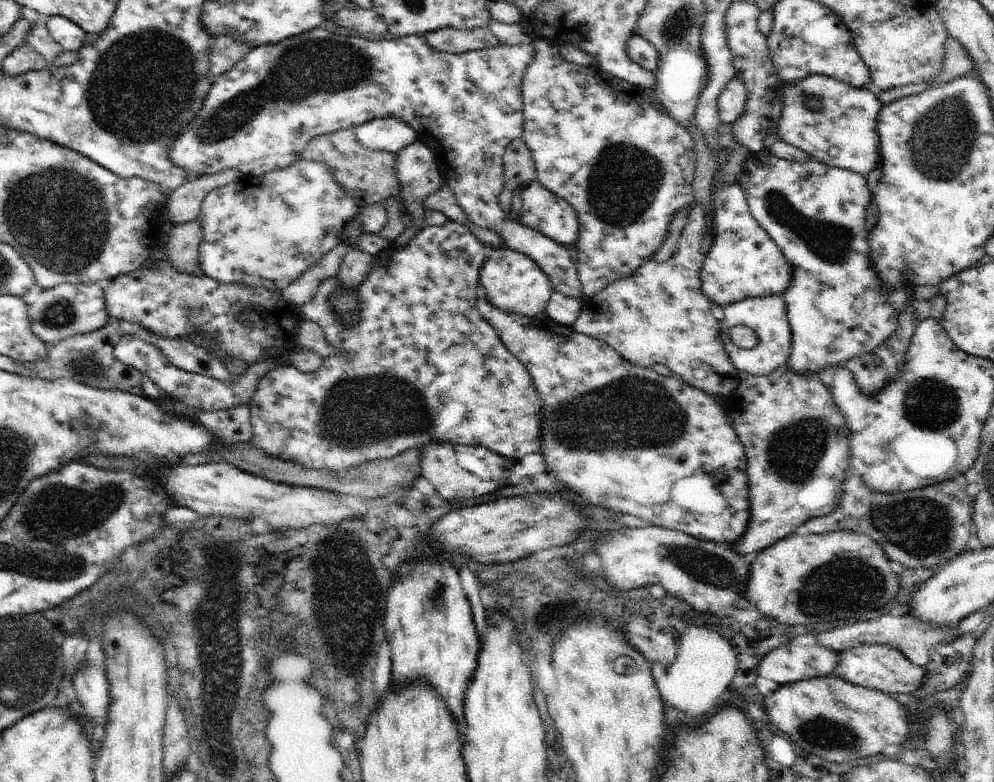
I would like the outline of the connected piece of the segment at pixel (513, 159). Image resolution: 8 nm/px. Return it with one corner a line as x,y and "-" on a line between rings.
521,138
514,139
505,148
503,163
505,166
503,174
505,183
498,200
502,210
508,214
511,211
514,190
525,183
534,181
536,169
532,153

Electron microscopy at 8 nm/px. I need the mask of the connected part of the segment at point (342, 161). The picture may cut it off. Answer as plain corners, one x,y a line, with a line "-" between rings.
355,127
340,129
313,138
308,146
305,146
301,158
326,163
334,180
360,207
374,203
384,204
389,196
400,196
401,188
395,171
395,153
373,151
362,146
357,139
355,129

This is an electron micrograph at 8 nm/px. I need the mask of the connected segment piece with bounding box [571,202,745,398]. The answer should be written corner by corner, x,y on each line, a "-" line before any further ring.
694,202
687,214
687,223
682,229
675,255
665,263
654,260
647,262
628,278
610,283
600,294
584,298
580,314
571,327
576,333
606,342
634,366
652,367
654,364
664,364
675,376
688,382
690,387
698,387
706,394
719,398
727,397
736,390
745,374
732,364
721,339
720,318
711,300
701,291
699,274
705,254
700,252
700,248
706,230
705,215
702,203

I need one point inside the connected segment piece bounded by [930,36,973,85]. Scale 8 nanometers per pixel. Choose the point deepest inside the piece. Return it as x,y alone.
957,62

